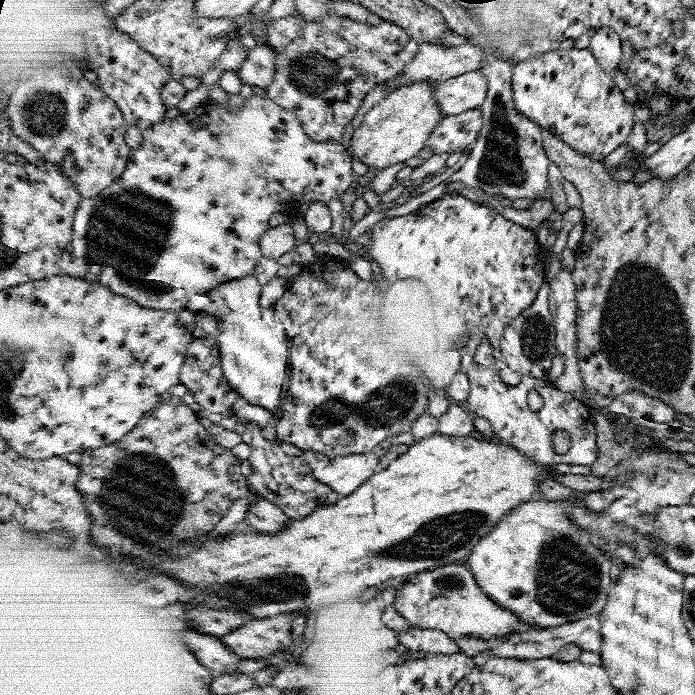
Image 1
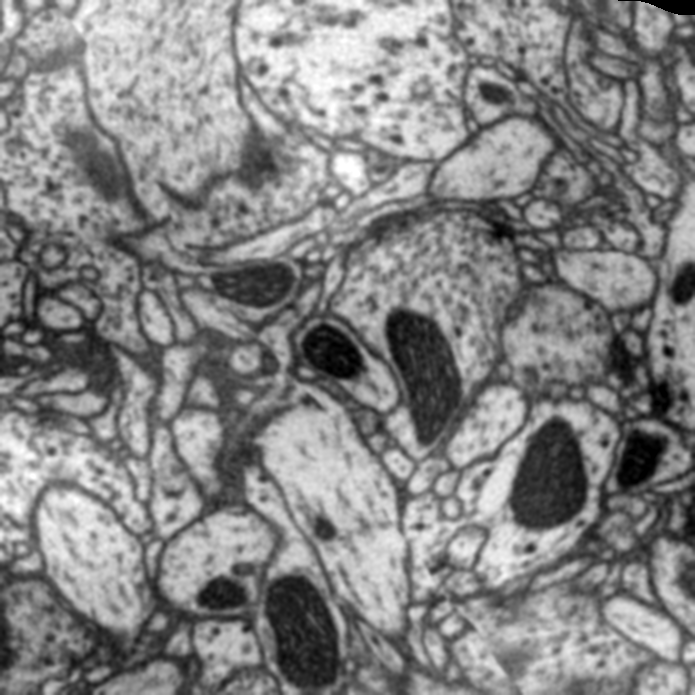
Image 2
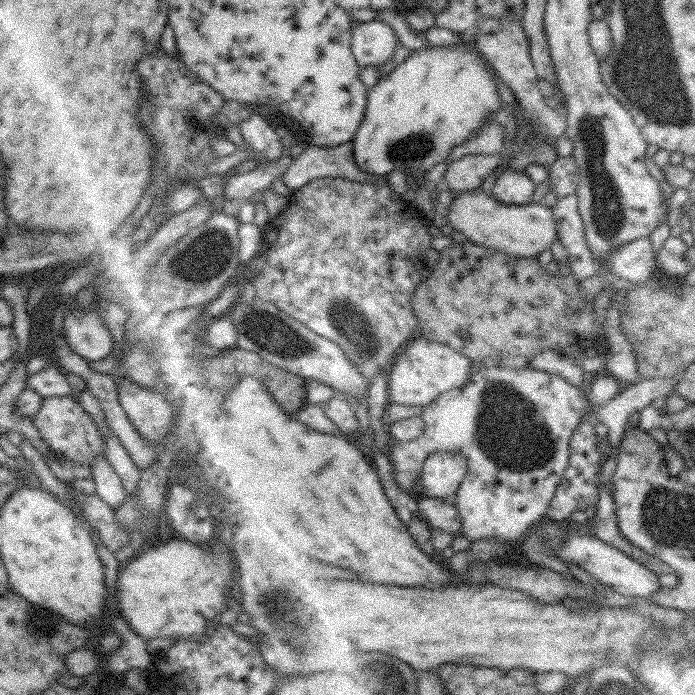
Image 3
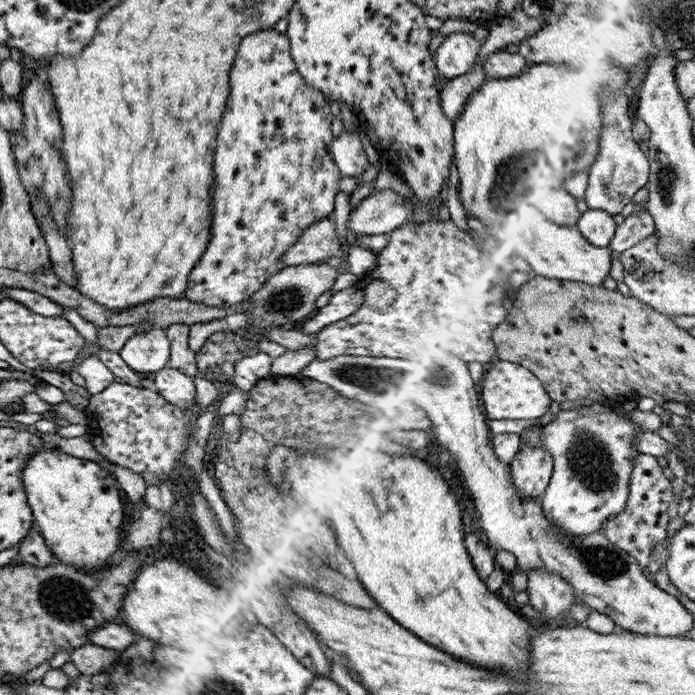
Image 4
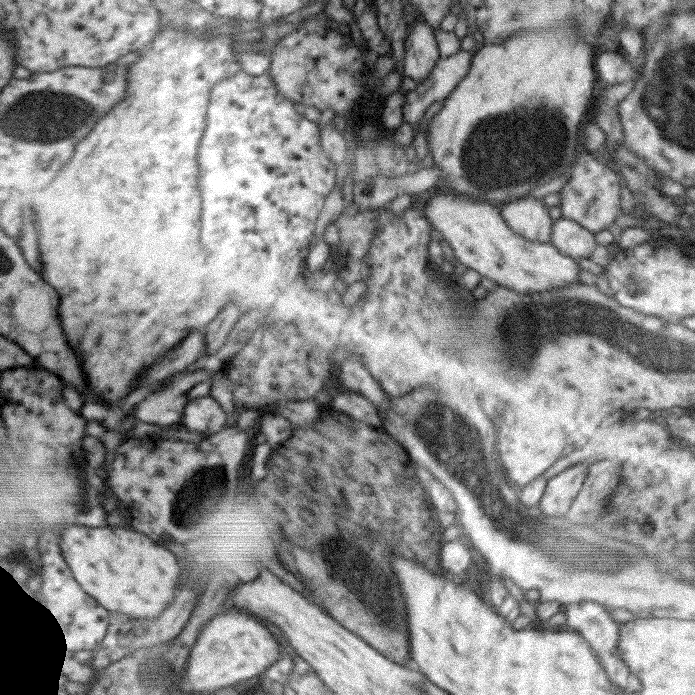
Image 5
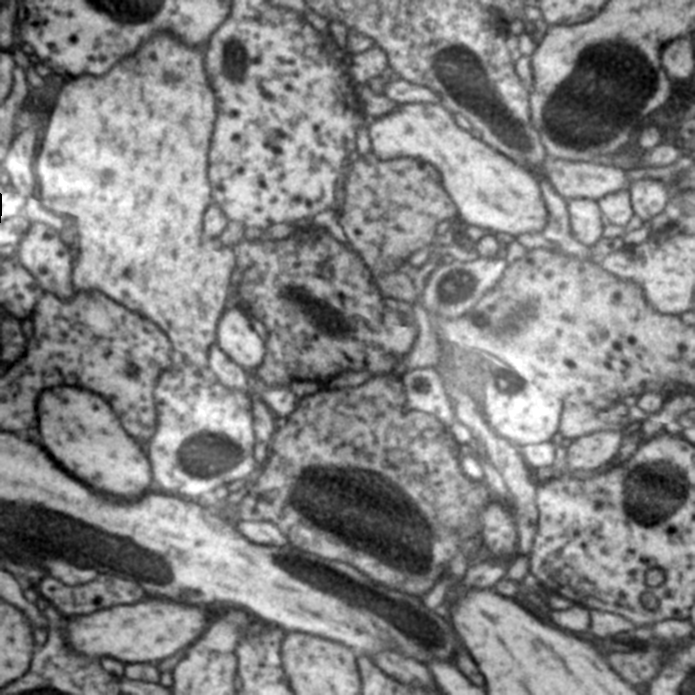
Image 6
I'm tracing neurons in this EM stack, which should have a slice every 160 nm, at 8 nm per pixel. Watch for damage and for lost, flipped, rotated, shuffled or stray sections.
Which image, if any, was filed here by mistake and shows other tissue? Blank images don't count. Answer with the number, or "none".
none

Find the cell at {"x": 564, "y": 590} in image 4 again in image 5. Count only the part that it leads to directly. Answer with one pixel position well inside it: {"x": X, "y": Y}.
{"x": 593, "y": 622}

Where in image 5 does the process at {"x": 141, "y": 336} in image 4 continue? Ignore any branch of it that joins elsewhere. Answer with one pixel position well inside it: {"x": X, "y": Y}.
{"x": 165, "y": 405}

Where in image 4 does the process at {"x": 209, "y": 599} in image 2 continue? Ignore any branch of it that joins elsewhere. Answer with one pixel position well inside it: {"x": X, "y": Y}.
{"x": 175, "y": 605}

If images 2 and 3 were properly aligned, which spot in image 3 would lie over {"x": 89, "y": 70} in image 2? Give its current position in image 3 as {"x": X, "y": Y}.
{"x": 0, "y": 64}

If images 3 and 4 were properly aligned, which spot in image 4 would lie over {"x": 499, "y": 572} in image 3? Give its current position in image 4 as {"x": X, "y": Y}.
{"x": 552, "y": 614}

